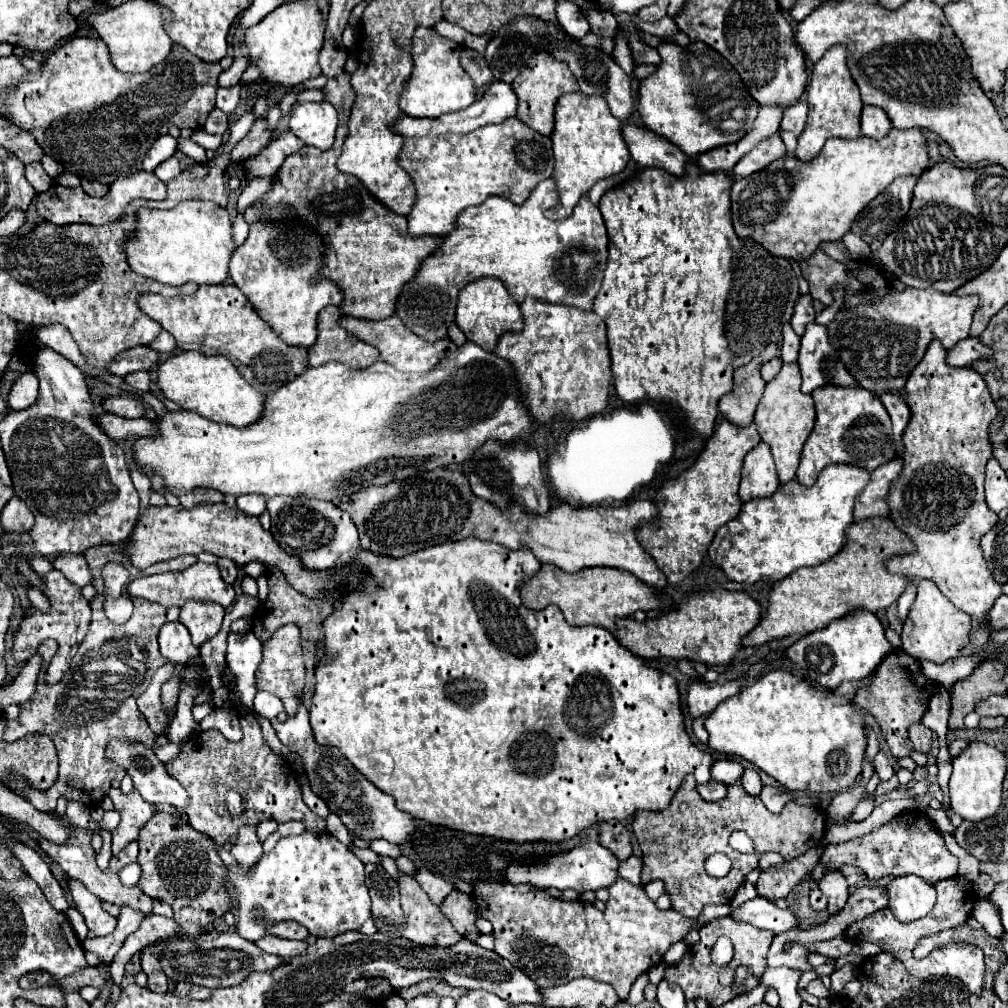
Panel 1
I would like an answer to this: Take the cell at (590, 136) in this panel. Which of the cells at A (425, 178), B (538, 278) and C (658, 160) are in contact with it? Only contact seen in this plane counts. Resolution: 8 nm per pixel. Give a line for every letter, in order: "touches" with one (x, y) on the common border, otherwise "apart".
A: touches (553, 155)
B: touches (572, 209)
C: touches (625, 141)

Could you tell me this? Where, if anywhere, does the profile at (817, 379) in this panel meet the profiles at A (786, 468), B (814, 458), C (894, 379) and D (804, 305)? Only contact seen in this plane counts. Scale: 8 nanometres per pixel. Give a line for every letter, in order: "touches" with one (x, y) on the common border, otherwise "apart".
A: touches (801, 379)
B: touches (833, 385)
C: touches (841, 358)
D: touches (805, 327)

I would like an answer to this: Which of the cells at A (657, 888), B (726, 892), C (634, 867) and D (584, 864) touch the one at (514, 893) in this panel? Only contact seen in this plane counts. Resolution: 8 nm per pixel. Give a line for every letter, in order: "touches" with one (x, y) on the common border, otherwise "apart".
A: touches (647, 895)
B: touches (700, 911)
C: touches (626, 880)
D: touches (524, 882)

